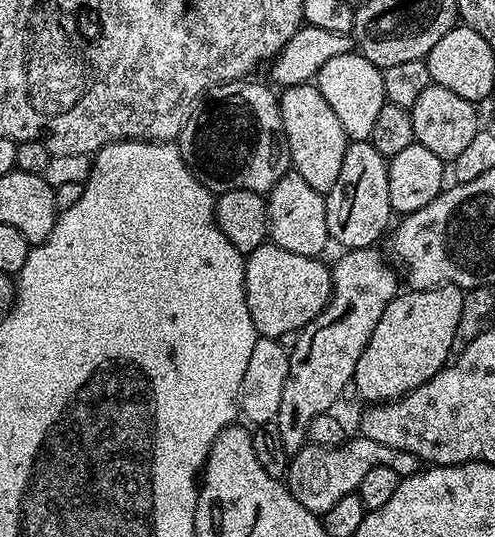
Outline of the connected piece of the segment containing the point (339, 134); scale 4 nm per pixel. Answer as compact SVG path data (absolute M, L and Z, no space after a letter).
M315 84L289 86L283 93L279 95L280 115L291 169L296 170L298 176L310 184L310 188L327 196L330 188L334 188L334 183L338 181L342 156L346 156L350 139Z

